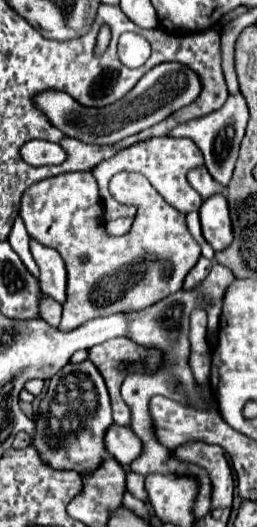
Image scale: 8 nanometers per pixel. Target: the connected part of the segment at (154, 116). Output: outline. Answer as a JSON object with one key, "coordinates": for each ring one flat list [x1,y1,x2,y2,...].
{"coordinates":[[165,62,151,68,127,96,123,96,119,102,105,108,85,108,79,102,75,102,69,94,57,90,41,92,35,98,35,102,65,136,77,138,87,144,115,144,131,134,137,134,161,122,161,118,171,116,179,108,191,104,199,96,199,92,201,92,201,84,193,70,189,70,179,62]]}

